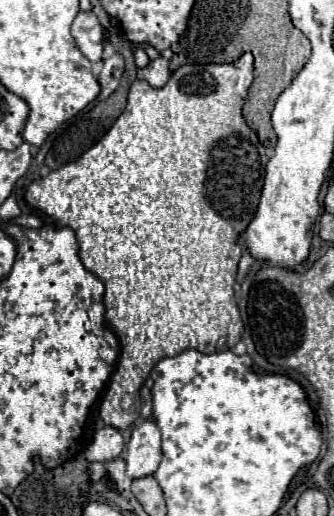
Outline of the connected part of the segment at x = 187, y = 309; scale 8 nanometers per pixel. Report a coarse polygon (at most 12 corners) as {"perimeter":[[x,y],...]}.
{"perimeter":[[253,56],[135,80],[31,182],[105,284],[101,420],[243,334]]}

